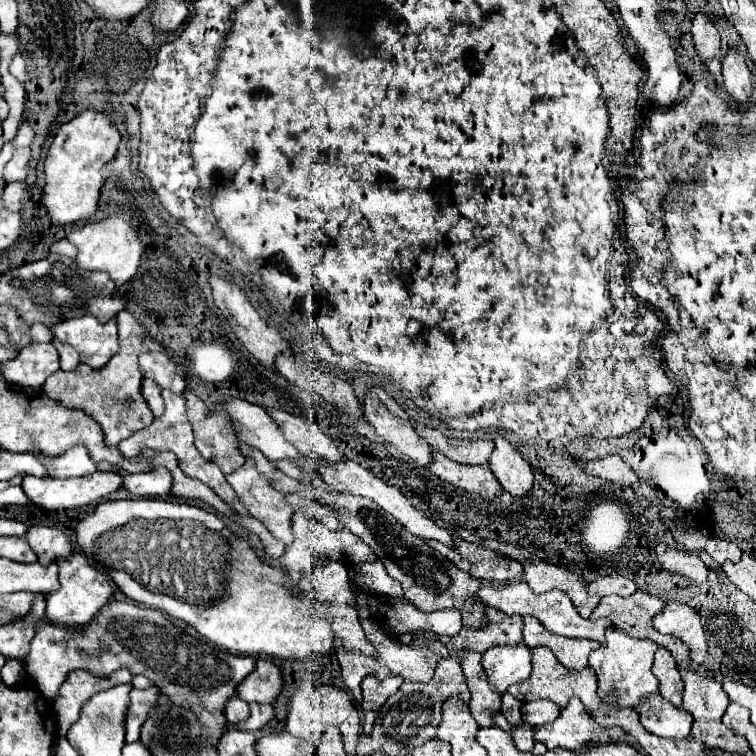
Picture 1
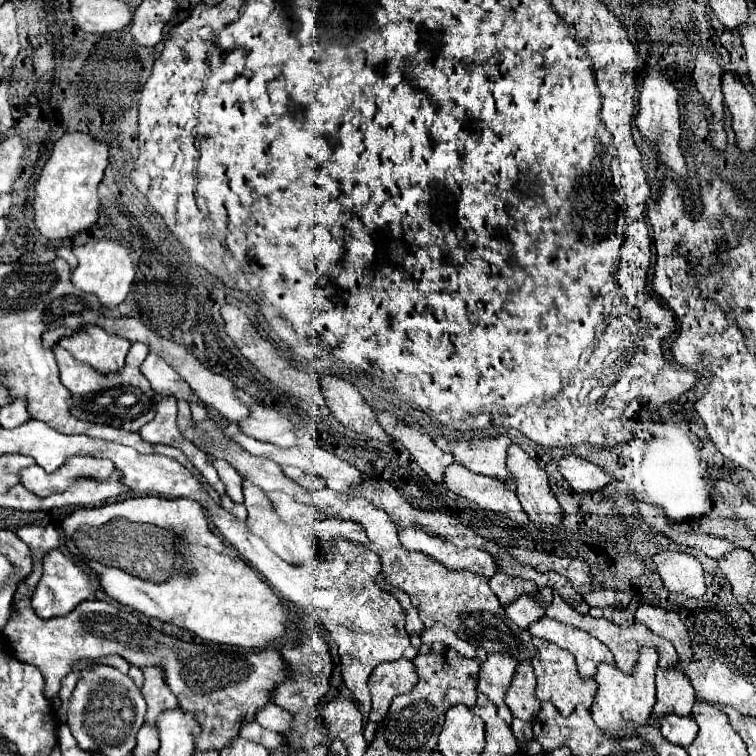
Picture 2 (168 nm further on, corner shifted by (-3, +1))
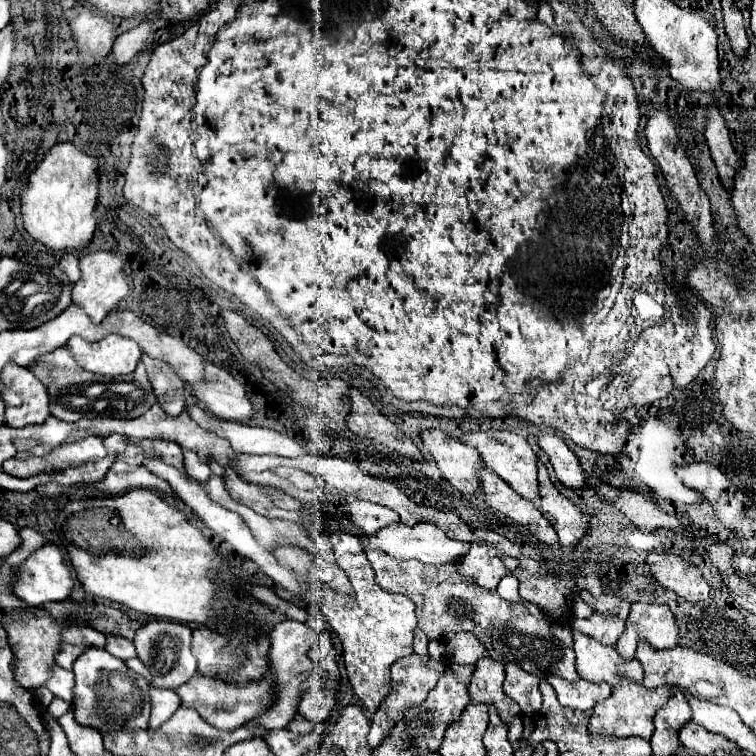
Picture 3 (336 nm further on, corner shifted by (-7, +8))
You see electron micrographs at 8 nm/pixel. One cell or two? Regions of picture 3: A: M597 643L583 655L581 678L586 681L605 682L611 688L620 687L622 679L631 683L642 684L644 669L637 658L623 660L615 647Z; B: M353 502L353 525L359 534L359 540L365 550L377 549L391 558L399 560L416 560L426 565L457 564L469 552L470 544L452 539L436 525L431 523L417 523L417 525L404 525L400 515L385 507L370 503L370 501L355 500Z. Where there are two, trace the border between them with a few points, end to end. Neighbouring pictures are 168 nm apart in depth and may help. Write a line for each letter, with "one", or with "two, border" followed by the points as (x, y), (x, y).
A: one
B: two, border (399, 522), (382, 526), (372, 534), (359, 533)

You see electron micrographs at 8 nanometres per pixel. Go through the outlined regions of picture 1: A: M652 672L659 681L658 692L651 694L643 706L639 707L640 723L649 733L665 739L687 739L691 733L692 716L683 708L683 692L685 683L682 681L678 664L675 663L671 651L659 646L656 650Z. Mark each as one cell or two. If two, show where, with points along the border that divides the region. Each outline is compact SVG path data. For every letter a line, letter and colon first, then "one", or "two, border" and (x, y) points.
A: two, border (658, 692), (674, 706), (682, 708)

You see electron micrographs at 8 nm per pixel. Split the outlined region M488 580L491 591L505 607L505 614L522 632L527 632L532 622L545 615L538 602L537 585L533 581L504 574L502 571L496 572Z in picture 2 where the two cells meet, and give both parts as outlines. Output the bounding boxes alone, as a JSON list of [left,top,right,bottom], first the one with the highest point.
[[488,571,539,607],[505,594,545,632]]

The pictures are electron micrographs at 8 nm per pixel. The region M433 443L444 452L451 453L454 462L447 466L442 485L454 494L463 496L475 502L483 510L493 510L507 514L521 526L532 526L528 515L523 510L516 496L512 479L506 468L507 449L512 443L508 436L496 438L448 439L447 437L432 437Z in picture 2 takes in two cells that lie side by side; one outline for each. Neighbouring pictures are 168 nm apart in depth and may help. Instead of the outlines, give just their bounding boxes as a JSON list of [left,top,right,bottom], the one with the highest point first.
[[432,436,512,483],[442,461,532,526]]

